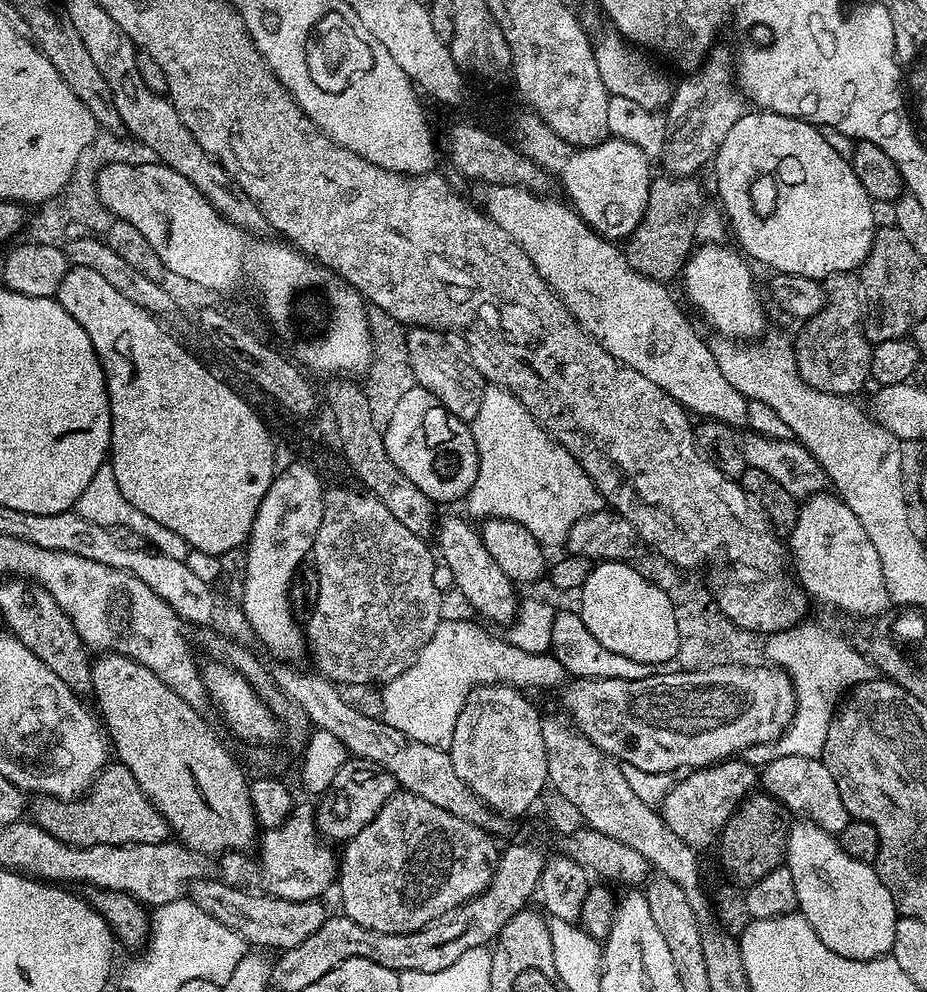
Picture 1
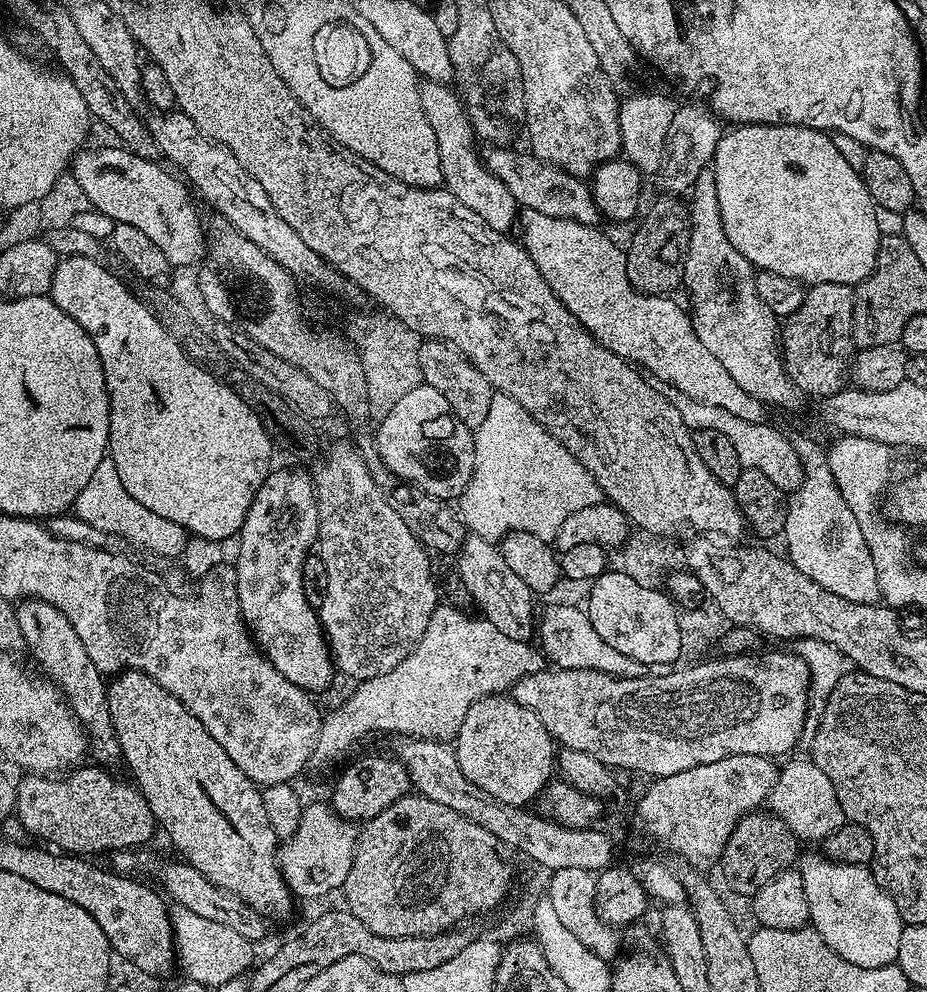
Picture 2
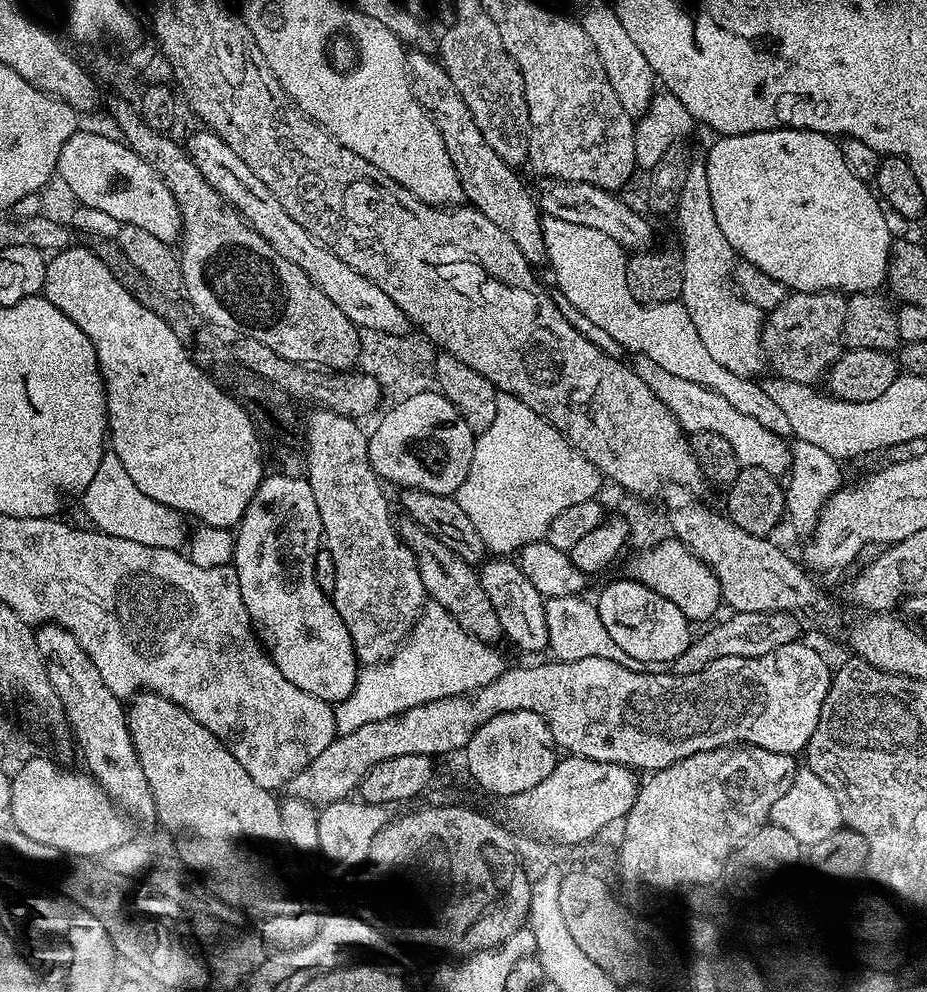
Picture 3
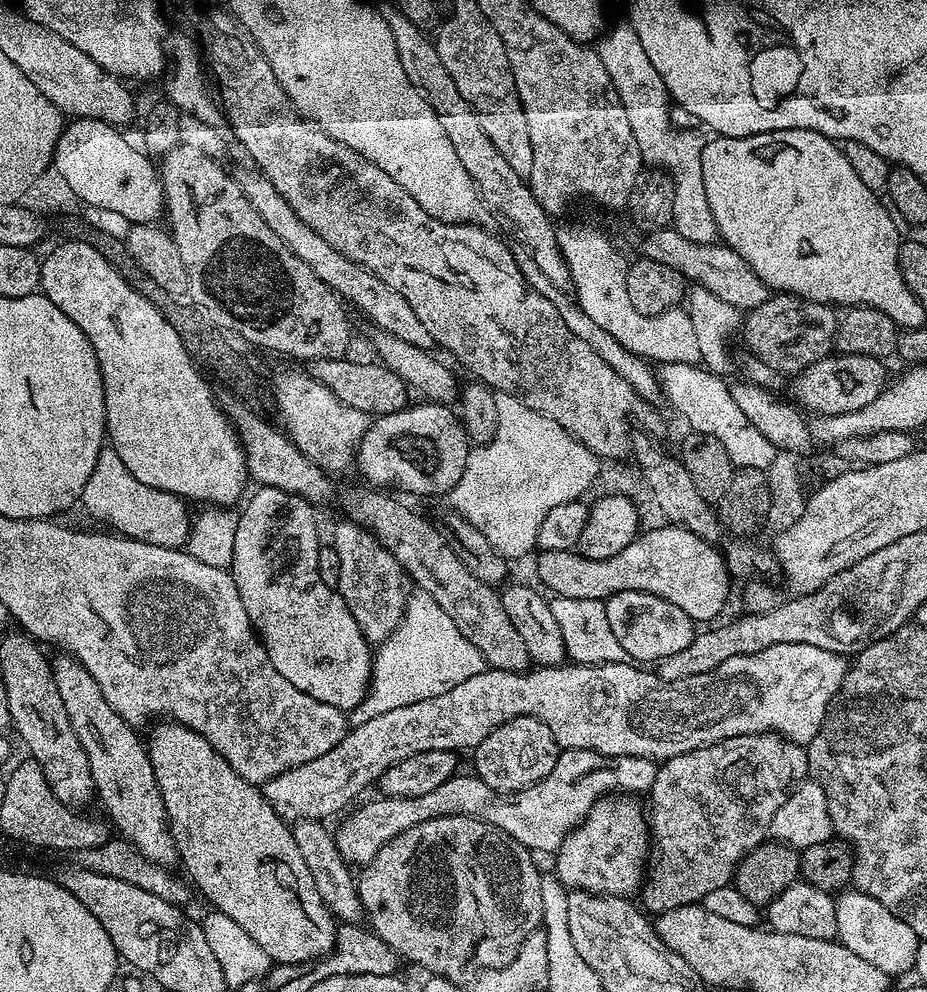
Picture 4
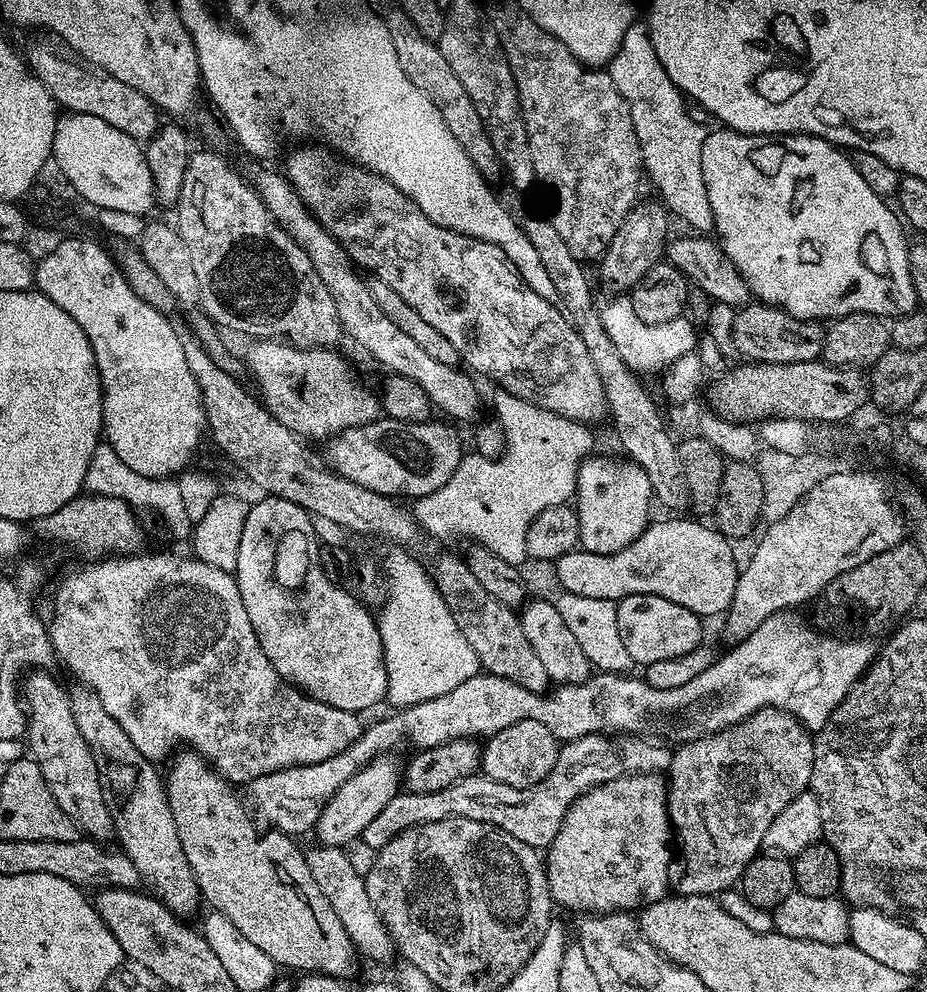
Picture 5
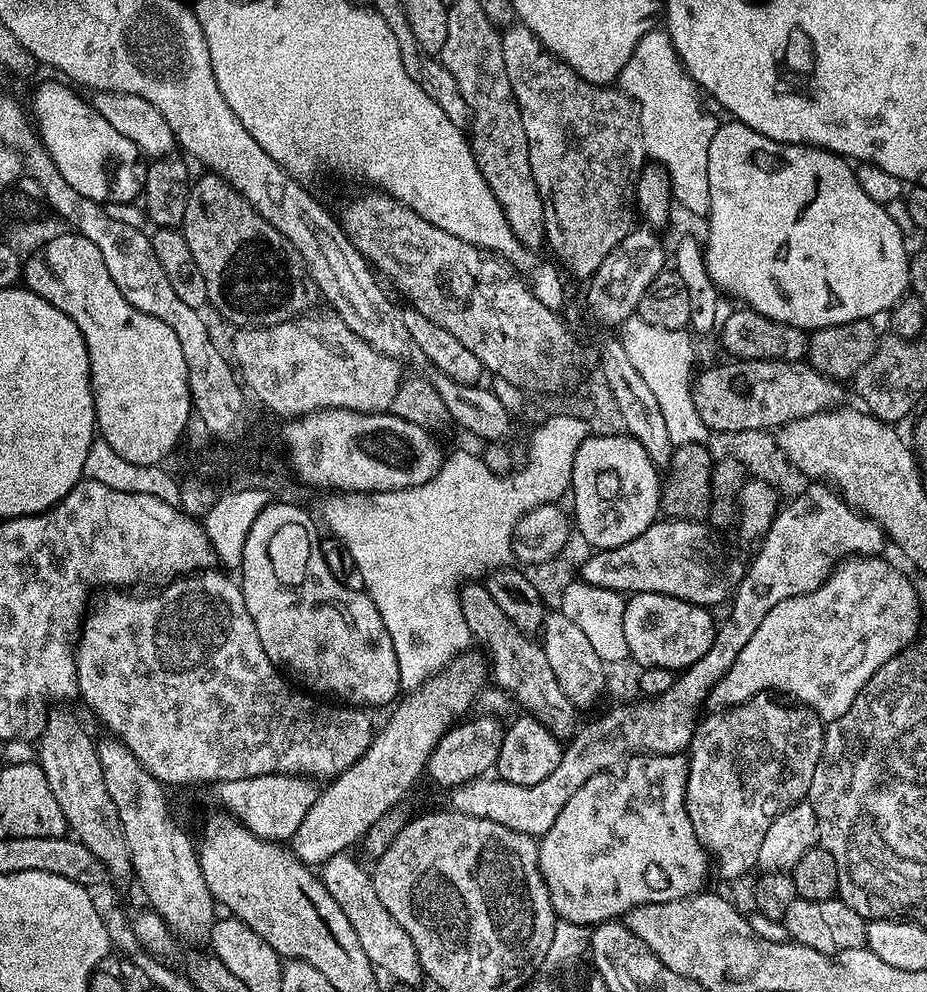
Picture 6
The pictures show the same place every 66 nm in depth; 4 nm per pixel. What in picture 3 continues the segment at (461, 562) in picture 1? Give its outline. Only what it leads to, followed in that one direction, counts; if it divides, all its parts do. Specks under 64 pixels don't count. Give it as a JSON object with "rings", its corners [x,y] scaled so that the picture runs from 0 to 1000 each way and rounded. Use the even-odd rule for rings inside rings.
{"rings":[[[548,563],[535,564],[539,565],[523,564],[516,580],[520,595],[524,595],[524,603],[529,603],[529,611],[533,611],[533,619],[537,619],[543,644],[558,649],[565,657],[587,657],[591,653],[588,602],[572,591],[572,583],[563,579],[560,568],[552,566],[551,569]]]}

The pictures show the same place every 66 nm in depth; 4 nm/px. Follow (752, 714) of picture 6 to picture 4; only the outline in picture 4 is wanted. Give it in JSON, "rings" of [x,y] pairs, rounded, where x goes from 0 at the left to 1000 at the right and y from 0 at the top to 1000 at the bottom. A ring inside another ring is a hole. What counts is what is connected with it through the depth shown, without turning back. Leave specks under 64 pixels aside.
{"rings":[[[819,738],[812,742],[783,744],[773,750],[762,750],[753,756],[744,756],[740,760],[731,760],[727,764],[715,767],[709,773],[708,783],[703,789],[701,799],[701,805],[703,805],[703,815],[701,810],[701,847],[703,850],[701,859],[706,866],[701,871],[701,882],[696,886],[688,900],[689,910],[700,920],[711,921],[718,917],[727,917],[731,913],[763,908],[763,903],[768,903],[771,899],[779,898],[784,891],[786,894],[791,890],[794,875],[798,871],[800,864],[809,857],[817,855],[819,851],[825,850],[826,844],[830,842],[828,834],[835,825],[836,819],[839,818],[839,813],[844,813],[844,808],[848,808],[851,800],[867,789],[872,781],[872,759],[868,751],[859,750],[854,746],[849,746],[846,742],[837,741],[835,738]]]}

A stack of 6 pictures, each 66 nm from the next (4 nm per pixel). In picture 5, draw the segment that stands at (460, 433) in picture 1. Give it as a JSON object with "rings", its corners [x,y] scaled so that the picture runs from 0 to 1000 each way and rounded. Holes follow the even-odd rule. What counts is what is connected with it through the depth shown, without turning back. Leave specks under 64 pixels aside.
{"rings":[[[411,421],[409,423],[401,423],[397,427],[387,427],[381,431],[374,431],[371,435],[365,435],[361,440],[357,441],[353,445],[354,448],[350,452],[350,460],[353,467],[359,476],[364,476],[369,482],[373,482],[378,486],[382,486],[386,490],[395,490],[395,494],[403,494],[403,498],[412,498],[413,500],[421,500],[424,502],[436,502],[431,500],[444,500],[443,502],[452,502],[460,498],[468,498],[474,492],[479,490],[481,486],[485,486],[485,482],[490,478],[490,474],[494,474],[498,463],[498,455],[496,456],[496,444],[492,441],[492,435],[487,426],[478,425],[474,427],[469,421],[463,421],[453,425],[434,425],[433,423],[420,423],[417,421]]]}

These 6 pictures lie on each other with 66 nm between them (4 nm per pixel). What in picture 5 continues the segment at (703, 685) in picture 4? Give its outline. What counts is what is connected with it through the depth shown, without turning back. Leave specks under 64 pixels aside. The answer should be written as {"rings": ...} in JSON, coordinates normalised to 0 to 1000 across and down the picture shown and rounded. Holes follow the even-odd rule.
{"rings":[[[843,619],[839,621],[832,621],[826,623],[826,627],[822,627],[822,631],[818,631],[818,635],[813,635],[813,639],[809,639],[809,643],[797,646],[793,650],[794,653],[791,657],[785,657],[778,660],[766,671],[766,675],[757,675],[757,679],[753,679],[749,683],[744,683],[744,688],[740,688],[740,692],[730,692],[728,696],[706,696],[706,692],[701,692],[689,680],[682,681],[683,679],[670,679],[668,677],[650,677],[646,679],[640,679],[634,682],[633,685],[629,685],[627,690],[606,690],[597,693],[594,696],[586,698],[577,698],[576,696],[567,696],[567,692],[559,692],[559,688],[554,688],[550,683],[537,683],[536,681],[530,681],[528,677],[519,676],[511,683],[503,683],[503,688],[498,688],[498,692],[490,692],[490,696],[485,696],[485,700],[477,700],[472,704],[467,706],[461,706],[460,708],[451,708],[447,712],[441,714],[434,714],[424,717],[424,722],[414,722],[411,726],[406,726],[401,731],[394,733],[388,739],[388,743],[385,744],[376,754],[369,756],[369,760],[365,760],[360,764],[352,764],[352,768],[343,768],[342,770],[327,770],[326,772],[317,772],[316,774],[305,774],[299,778],[292,778],[286,782],[279,782],[274,784],[266,791],[265,797],[272,801],[271,814],[276,814],[275,822],[286,827],[290,836],[299,839],[307,839],[309,842],[316,845],[324,845],[327,839],[335,840],[341,834],[341,829],[347,817],[352,813],[352,808],[356,808],[356,804],[361,798],[368,794],[371,789],[378,784],[382,784],[382,780],[386,780],[392,776],[400,766],[413,763],[415,760],[423,760],[423,757],[430,752],[431,749],[446,750],[446,755],[452,756],[455,754],[467,754],[468,752],[477,752],[481,748],[490,748],[491,746],[508,746],[510,744],[525,744],[537,740],[542,736],[546,736],[546,732],[554,732],[554,728],[567,728],[569,726],[575,726],[576,728],[585,728],[585,732],[589,732],[589,736],[593,736],[593,740],[598,740],[598,744],[601,748],[612,748],[615,746],[622,746],[629,742],[641,742],[644,740],[681,740],[683,742],[689,742],[691,744],[711,744],[716,746],[729,746],[730,751],[742,749],[743,746],[751,746],[755,742],[765,742],[771,738],[778,738],[783,736],[787,732],[792,732],[796,728],[800,728],[805,724],[809,724],[814,718],[822,716],[823,714],[841,714],[845,718],[851,718],[858,726],[862,726],[873,738],[879,740],[885,737],[886,734],[891,732],[891,728],[896,724],[898,718],[906,709],[913,704],[913,700],[922,692],[924,685],[931,681],[933,675],[936,674],[937,669],[943,664],[943,653],[941,657],[941,649],[936,645],[901,645],[898,641],[883,641],[876,633],[871,633],[863,625],[858,625],[858,620]]]}

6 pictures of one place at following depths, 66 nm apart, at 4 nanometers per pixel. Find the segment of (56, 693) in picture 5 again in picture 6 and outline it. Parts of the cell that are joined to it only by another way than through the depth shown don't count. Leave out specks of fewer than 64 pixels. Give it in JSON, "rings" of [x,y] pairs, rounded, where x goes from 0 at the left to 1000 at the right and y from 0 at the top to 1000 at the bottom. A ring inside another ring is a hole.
{"rings":[[[56,716],[41,747],[41,769],[50,780],[50,788],[54,788],[54,800],[58,800],[63,813],[67,813],[67,821],[71,821],[73,839],[112,871],[122,888],[128,889],[143,882],[140,853],[136,853],[127,813],[123,813],[123,804],[119,804],[119,796],[114,796],[104,751],[105,747],[82,727],[80,719]]]}

